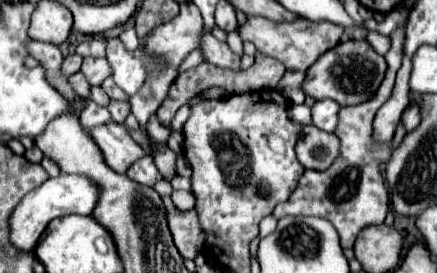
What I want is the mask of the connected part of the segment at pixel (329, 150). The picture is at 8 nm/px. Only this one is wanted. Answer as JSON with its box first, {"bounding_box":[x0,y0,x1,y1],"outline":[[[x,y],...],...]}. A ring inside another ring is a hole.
{"bounding_box":[296,124,340,170],"outline":[[[312,124],[302,130],[302,138],[296,144],[296,156],[306,170],[326,170],[338,154],[340,140],[336,134],[322,132]]]}

